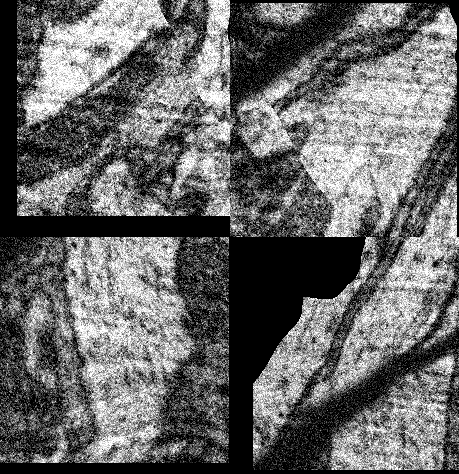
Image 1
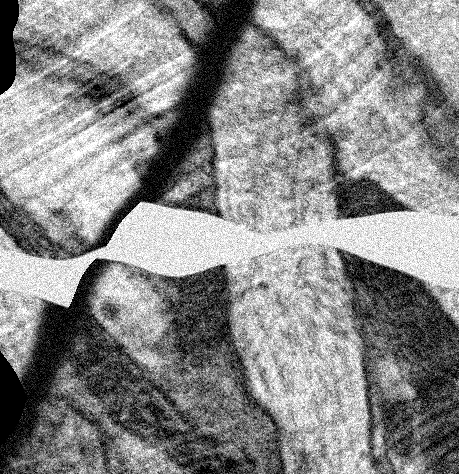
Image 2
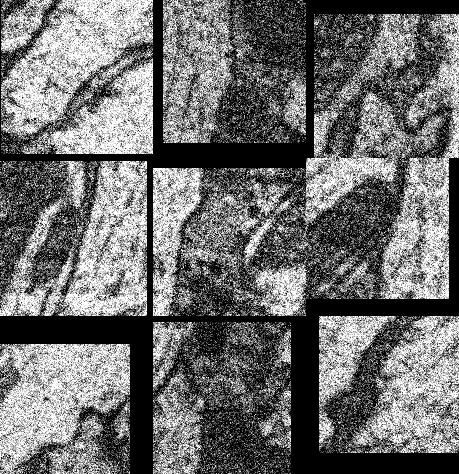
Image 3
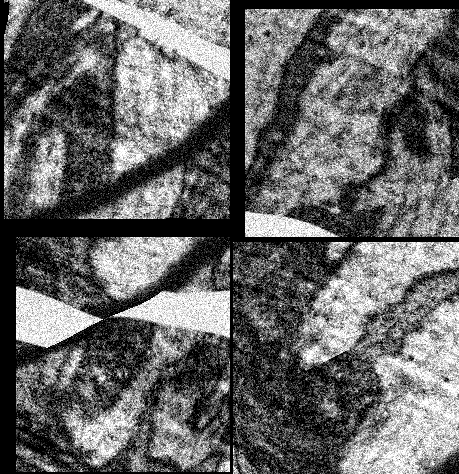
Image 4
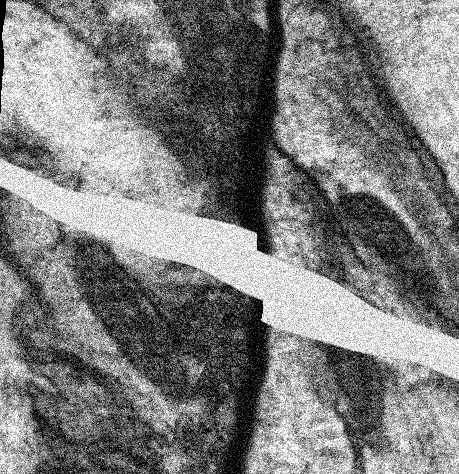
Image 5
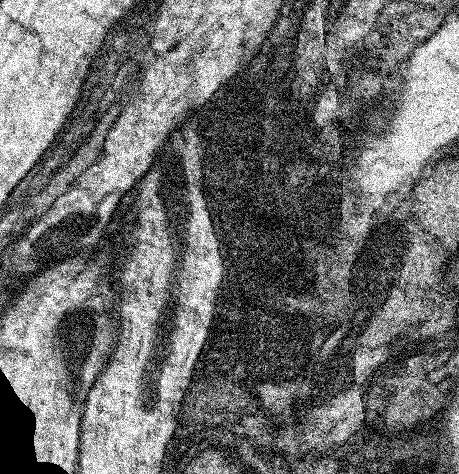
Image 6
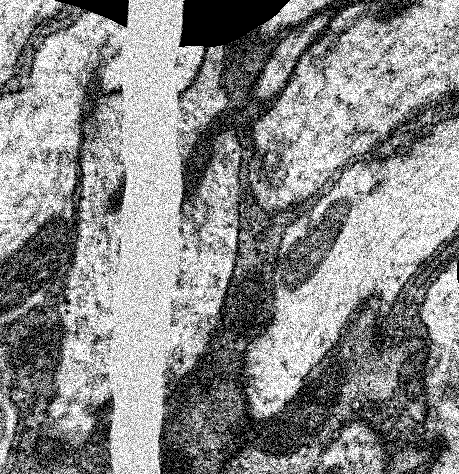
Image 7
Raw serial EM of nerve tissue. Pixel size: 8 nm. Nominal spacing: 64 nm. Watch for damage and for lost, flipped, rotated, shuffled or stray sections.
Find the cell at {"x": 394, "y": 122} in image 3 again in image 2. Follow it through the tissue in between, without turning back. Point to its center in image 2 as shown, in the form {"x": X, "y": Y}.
{"x": 73, "y": 463}

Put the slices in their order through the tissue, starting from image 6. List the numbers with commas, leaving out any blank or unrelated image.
6, 5, 4, 3, 2, 1, 7

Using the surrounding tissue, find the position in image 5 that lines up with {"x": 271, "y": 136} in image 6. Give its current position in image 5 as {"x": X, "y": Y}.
{"x": 226, "y": 82}

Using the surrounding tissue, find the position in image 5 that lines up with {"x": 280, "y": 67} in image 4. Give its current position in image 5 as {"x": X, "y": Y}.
{"x": 393, "y": 42}

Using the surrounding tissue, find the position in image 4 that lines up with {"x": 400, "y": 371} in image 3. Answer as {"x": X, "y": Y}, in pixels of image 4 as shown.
{"x": 313, "y": 76}

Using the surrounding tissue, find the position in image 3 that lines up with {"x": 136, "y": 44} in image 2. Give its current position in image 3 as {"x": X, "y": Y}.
{"x": 65, "y": 63}

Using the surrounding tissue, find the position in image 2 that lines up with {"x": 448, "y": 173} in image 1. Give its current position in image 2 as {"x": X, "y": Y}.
{"x": 0, "y": 223}

